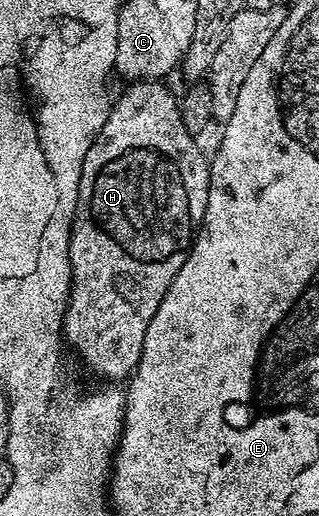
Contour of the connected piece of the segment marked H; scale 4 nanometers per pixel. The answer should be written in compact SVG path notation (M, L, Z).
M135 80L120 98L116 97L111 104L111 111L101 128L101 132L93 140L89 152L81 168L79 181L79 199L75 209L75 219L71 221L71 239L69 240L69 260L71 261L71 295L67 301L67 311L63 317L63 337L66 345L71 346L79 353L79 358L95 374L107 378L103 380L119 380L115 378L130 379L135 372L135 365L141 360L141 348L145 344L145 332L149 328L149 320L153 320L153 312L161 304L173 276L185 264L205 216L207 197L211 187L211 168L208 155L203 155L203 150L198 146L196 135L185 128L183 117L179 111L179 102L163 87L159 80Z

